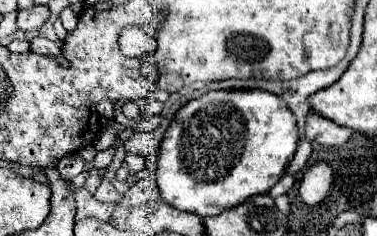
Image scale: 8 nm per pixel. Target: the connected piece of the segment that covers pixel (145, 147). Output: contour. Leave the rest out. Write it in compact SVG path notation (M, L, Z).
M140 131L140 133L134 133L134 135L124 143L124 147L126 147L128 153L136 153L136 155L140 155L140 157L146 159L150 153L156 153L156 151L158 151L160 143L156 141L154 133Z

